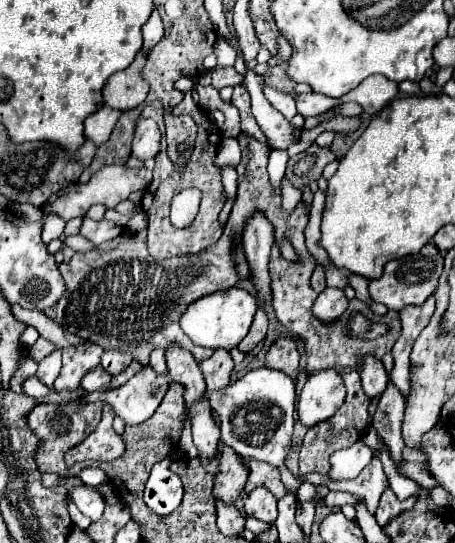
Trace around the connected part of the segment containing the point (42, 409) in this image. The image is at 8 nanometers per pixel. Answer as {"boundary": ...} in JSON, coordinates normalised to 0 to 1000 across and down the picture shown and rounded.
{"boundary":[[[84,742],[79,753],[70,753],[70,761],[62,761],[62,786],[79,797],[79,805],[88,805],[88,827],[79,827],[79,856],[88,864],[88,871],[127,871],[127,875],[171,875],[171,860],[167,864],[149,864],[141,853],[141,834],[171,820],[220,775],[220,753],[224,742],[132,742],[132,746],[114,746],[114,742]]]}

